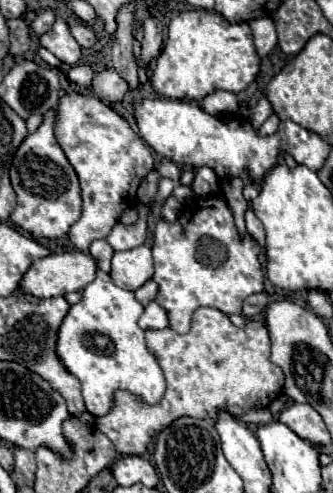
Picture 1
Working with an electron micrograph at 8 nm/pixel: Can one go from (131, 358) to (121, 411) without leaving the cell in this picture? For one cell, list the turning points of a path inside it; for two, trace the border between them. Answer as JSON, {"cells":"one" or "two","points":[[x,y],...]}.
{"cells":"two","points":[[95,417],[104,416],[104,414],[107,414],[112,409],[113,393],[119,389],[130,391],[132,394],[138,395],[139,399],[151,404]]}

